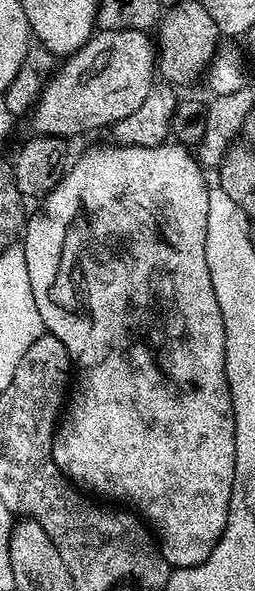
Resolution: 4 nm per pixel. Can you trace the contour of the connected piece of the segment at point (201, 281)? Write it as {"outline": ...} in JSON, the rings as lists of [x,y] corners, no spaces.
{"outline":[[[164,143],[157,147],[110,144],[99,145],[70,162],[57,187],[42,198],[43,210],[26,218],[25,232],[21,237],[25,263],[29,267],[29,283],[33,287],[33,303],[37,303],[43,328],[50,336],[61,339],[72,366],[77,370],[77,377],[79,373],[79,394],[70,398],[55,430],[53,459],[68,481],[80,490],[138,514],[149,526],[172,570],[188,569],[209,559],[225,531],[237,455],[235,416],[225,372],[225,323],[221,319],[221,307],[217,307],[217,295],[205,259],[209,181],[203,178],[205,169],[199,164],[196,154],[182,143]]]}

